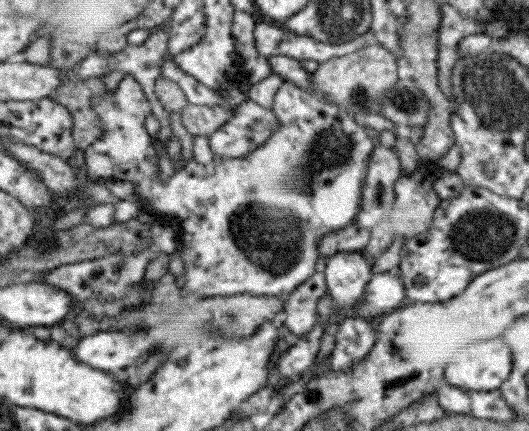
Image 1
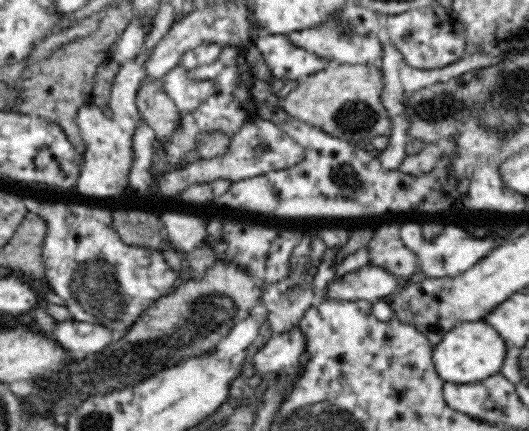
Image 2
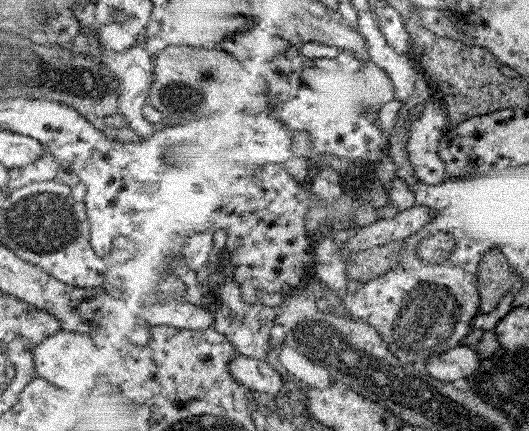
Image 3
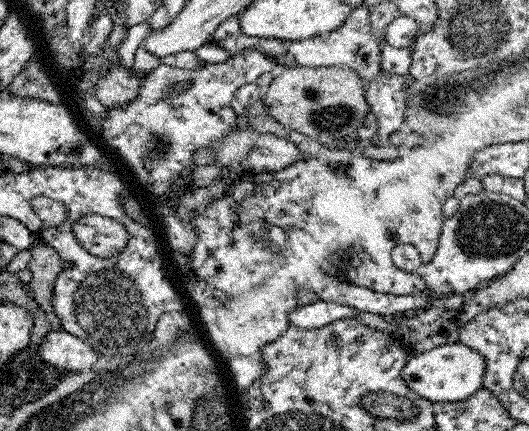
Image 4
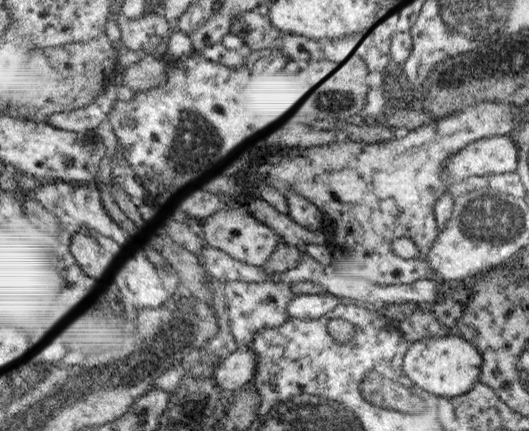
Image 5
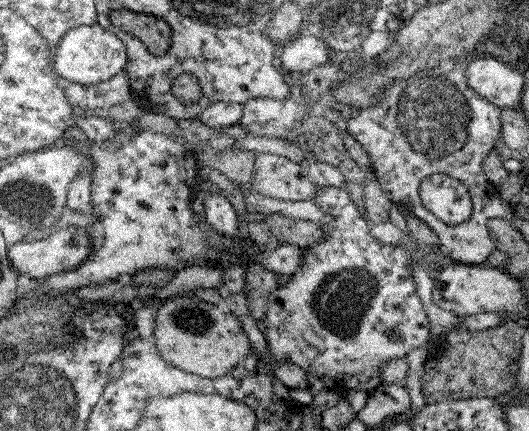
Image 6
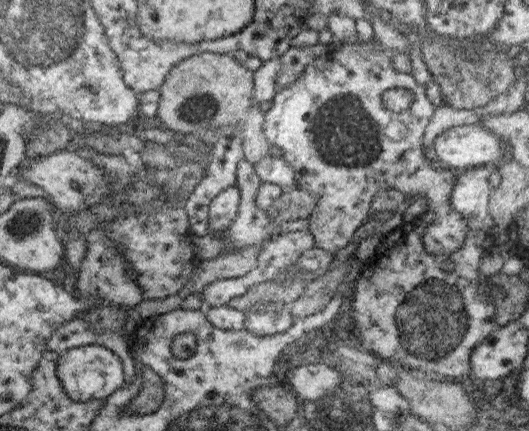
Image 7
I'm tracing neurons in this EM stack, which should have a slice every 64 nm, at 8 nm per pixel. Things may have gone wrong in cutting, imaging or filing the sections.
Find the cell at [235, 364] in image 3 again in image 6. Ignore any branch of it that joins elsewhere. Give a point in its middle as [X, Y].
[305, 53]

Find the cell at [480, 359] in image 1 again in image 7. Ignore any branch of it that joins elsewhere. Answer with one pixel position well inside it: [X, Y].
[94, 372]

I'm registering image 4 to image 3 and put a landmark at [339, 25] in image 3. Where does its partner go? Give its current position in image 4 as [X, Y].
[155, 34]

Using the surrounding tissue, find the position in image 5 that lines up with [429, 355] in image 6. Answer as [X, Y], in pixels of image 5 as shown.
[104, 89]

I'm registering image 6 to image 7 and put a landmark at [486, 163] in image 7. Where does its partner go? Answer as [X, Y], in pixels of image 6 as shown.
[486, 273]

